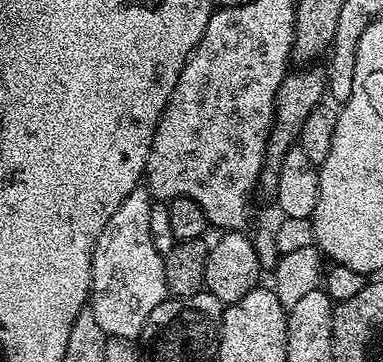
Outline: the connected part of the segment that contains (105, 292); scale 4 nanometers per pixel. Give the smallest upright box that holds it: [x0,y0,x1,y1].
[88,186,168,341]

